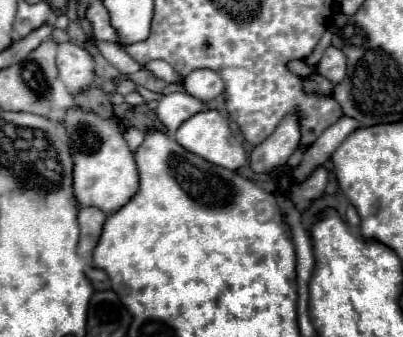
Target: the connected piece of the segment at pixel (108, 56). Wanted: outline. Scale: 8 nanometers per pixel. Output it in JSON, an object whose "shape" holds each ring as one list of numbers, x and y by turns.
{"shape":[[95,42,95,44,97,44,97,48,101,50,101,54,105,56,105,60,107,60,109,64,113,64,115,68,119,68,123,74,133,74,133,72,137,72,137,70,141,68,125,50,117,48,117,44,113,44,113,42,109,42,109,44,99,44,99,42]]}

